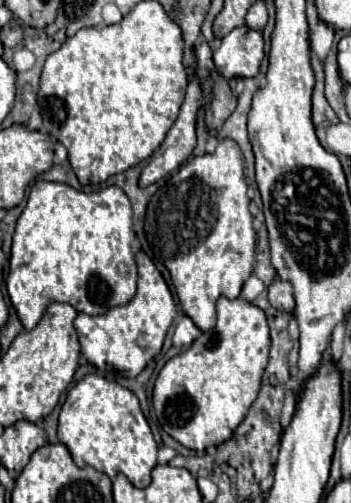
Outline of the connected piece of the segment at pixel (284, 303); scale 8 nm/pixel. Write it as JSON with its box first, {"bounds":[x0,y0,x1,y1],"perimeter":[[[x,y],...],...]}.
{"bounds":[269,279,295,313],"perimeter":[[[275,279],[271,285],[269,285],[269,303],[283,311],[283,313],[293,313],[295,309],[295,301],[293,301],[293,287],[287,283],[287,281],[281,281],[281,279]]]}

